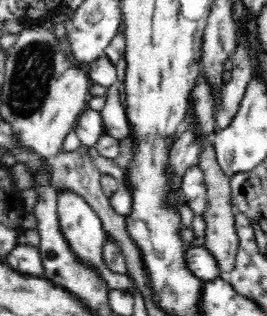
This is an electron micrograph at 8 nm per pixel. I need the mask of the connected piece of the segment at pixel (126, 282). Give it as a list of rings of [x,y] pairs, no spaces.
[[[61,190],[58,194],[57,210],[61,232],[65,240],[69,243],[71,251],[81,259],[81,263],[93,267],[97,273],[101,274],[101,279],[105,281],[109,289],[125,290],[133,295],[135,292],[133,280],[127,275],[108,270],[108,267],[105,265],[102,252],[104,242],[106,241],[105,233],[103,233],[103,221],[101,221],[99,215],[92,209],[92,206],[89,206],[89,203],[85,202],[85,199],[81,198],[78,194],[70,190]]]

